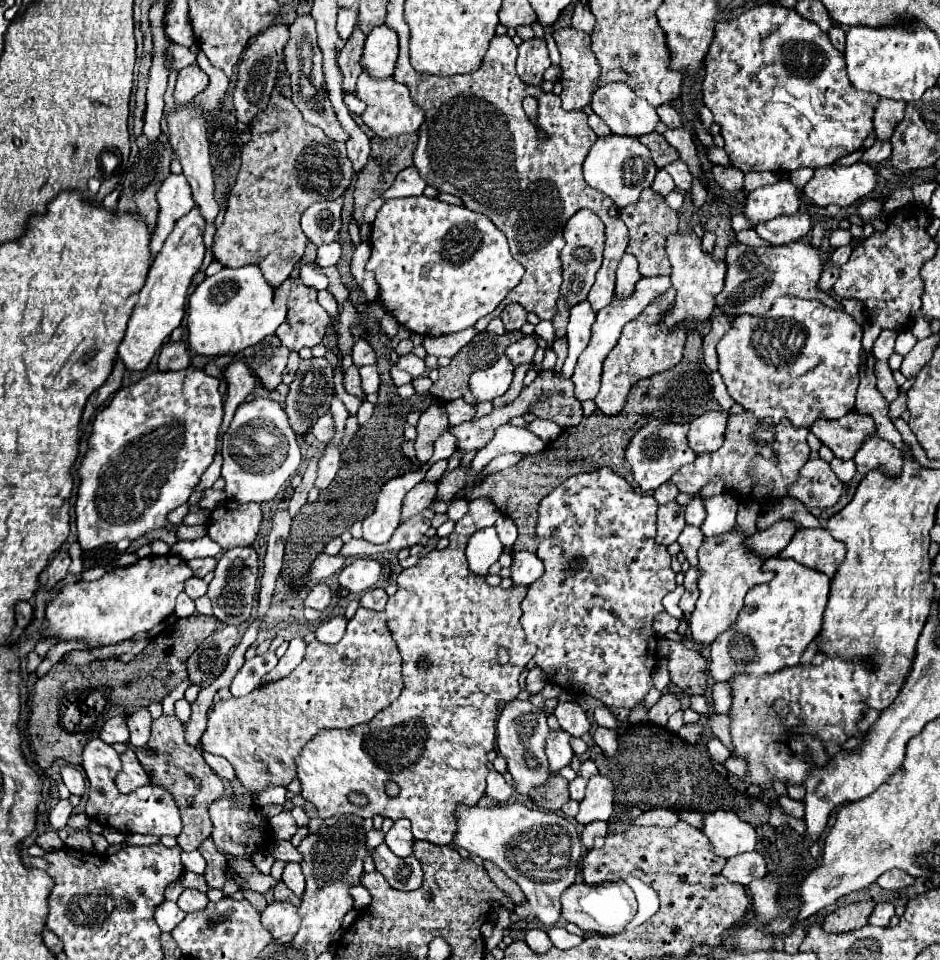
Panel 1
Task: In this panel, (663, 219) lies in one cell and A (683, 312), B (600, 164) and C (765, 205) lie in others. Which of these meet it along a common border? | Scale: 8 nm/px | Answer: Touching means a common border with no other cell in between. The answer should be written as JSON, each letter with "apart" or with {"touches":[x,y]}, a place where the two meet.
{"A":{"touches":[666,251]},"B":{"touches":[638,198]},"C":"apart"}

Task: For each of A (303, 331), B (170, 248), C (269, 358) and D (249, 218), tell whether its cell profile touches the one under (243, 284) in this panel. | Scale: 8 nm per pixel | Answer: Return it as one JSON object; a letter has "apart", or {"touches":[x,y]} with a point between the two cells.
{"A":{"touches":[279,306]},"B":{"touches":[186,301]},"C":{"touches":[257,343]},"D":{"touches":[258,267]}}

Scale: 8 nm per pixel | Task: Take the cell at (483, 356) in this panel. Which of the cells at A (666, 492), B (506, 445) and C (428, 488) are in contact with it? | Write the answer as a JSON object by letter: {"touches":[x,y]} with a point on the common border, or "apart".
{"A":"apart","B":"apart","C":"apart"}

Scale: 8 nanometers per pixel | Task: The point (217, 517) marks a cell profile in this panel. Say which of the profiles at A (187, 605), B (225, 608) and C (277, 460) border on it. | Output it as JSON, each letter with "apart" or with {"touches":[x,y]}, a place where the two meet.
{"A":"apart","B":{"touches":[239,546]},"C":{"touches":[243,502]}}

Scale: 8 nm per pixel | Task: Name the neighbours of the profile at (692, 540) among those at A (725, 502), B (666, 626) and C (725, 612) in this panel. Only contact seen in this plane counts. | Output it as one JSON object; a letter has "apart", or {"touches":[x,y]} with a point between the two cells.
{"A":{"touches":[702,532]},"B":"apart","C":{"touches":[698,551]}}

